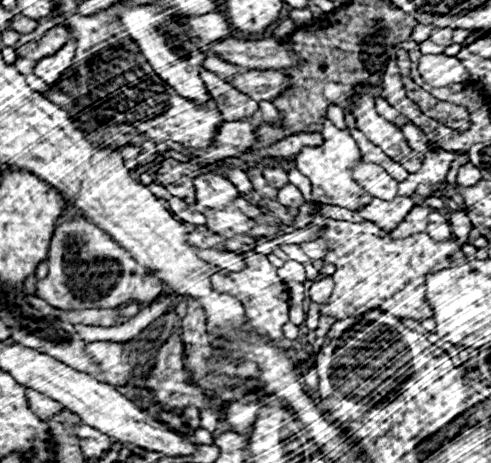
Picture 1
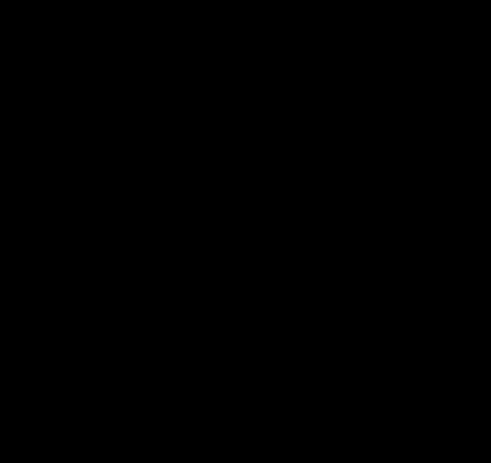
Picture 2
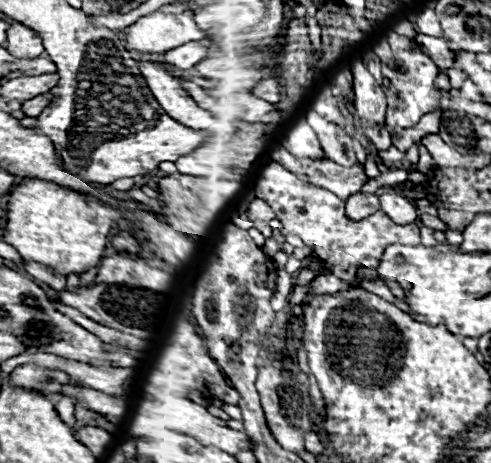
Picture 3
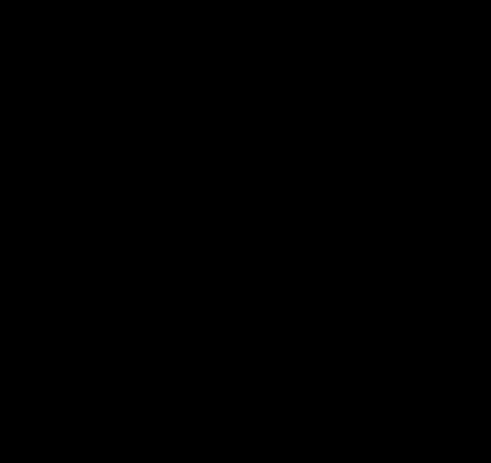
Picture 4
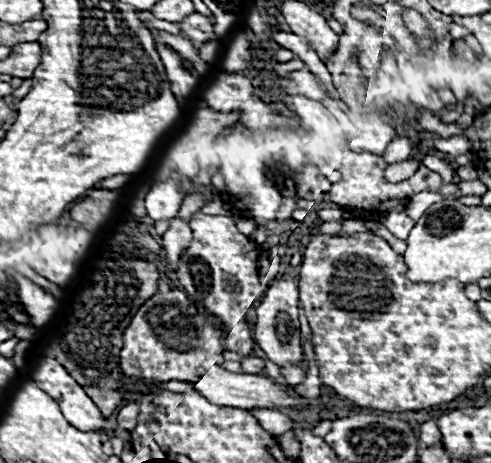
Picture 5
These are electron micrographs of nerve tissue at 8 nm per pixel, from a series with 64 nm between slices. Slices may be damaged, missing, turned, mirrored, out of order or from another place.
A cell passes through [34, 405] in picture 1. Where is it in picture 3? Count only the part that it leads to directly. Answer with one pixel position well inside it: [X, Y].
[64, 406]

